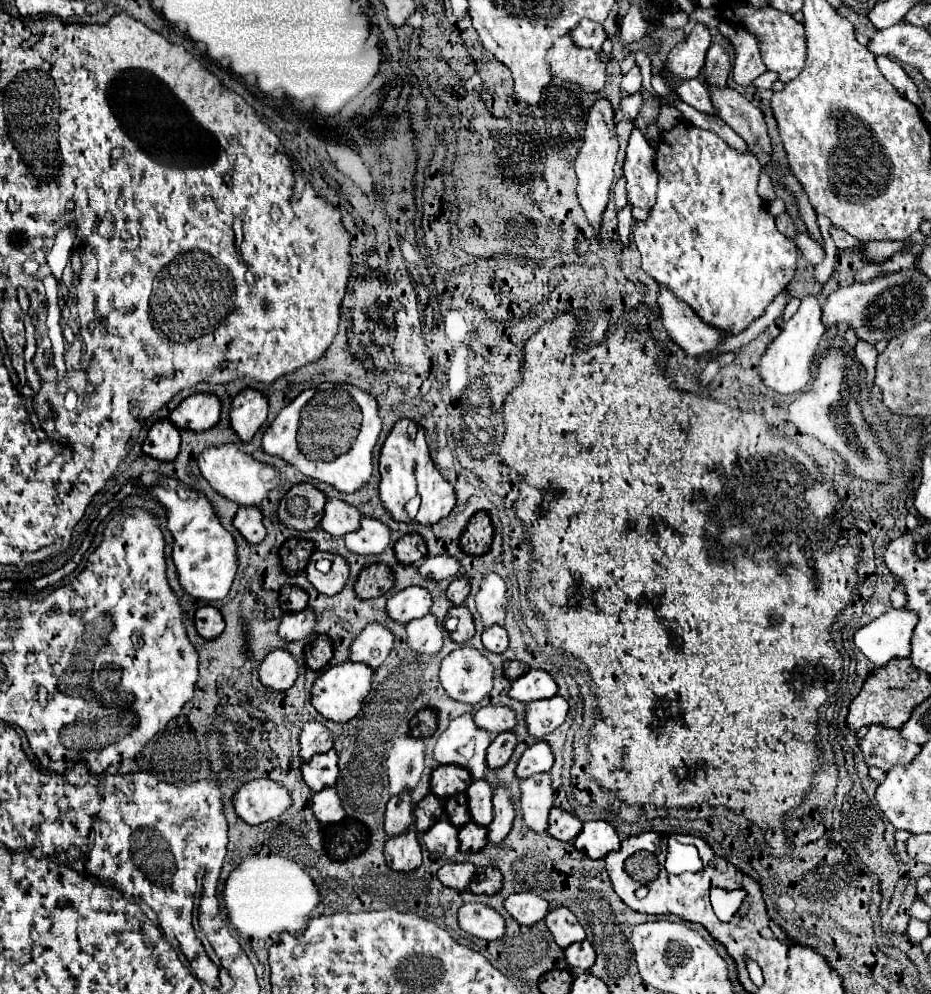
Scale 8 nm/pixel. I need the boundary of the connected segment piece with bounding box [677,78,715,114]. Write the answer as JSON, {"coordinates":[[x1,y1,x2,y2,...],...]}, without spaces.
{"coordinates":[[695,78,695,80,685,80,685,84,677,84,677,94,689,106,693,106,701,112,707,112,707,114,715,114,711,100,709,100,709,92,701,84,701,80]]}

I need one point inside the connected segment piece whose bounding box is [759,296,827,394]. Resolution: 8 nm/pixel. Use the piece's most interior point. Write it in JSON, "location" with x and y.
{"location":[785,366]}

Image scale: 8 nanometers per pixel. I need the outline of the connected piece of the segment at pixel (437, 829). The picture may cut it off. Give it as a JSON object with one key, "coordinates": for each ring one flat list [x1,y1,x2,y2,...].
{"coordinates":[[443,818,425,832,423,842,429,848,429,852,453,858,459,852,459,830,453,828,453,824,449,824,449,820]]}

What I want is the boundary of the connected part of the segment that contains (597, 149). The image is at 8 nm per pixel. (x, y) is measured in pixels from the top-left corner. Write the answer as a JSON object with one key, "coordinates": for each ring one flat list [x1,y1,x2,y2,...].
{"coordinates":[[599,98,589,110,587,128,585,128,585,136,583,136,583,146,581,146,581,150,575,158,575,172,577,172,577,178,579,178,579,186,577,186,579,202,581,202,581,206,587,214,587,220,595,228,601,224,601,214,603,214,603,210,607,206,607,200,609,200,617,148,619,148,619,140,617,140,615,110,613,110,613,106,607,98]]}

